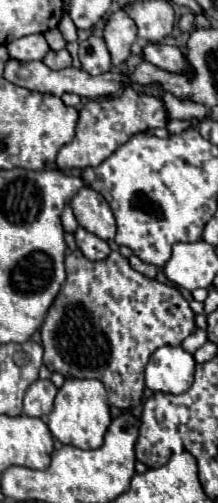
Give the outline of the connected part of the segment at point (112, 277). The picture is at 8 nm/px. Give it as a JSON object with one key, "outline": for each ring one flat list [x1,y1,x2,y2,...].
{"outline":[[75,249,65,257,65,269,67,279,41,325,41,341,45,349,43,363,51,371,61,373,65,379,99,379,105,385,113,407,133,409,141,405,145,391,143,373,149,355,163,345,181,345,185,337,197,331,195,313,177,289,131,269,129,261,119,251,111,251,111,255,103,261,89,261,79,249]]}

